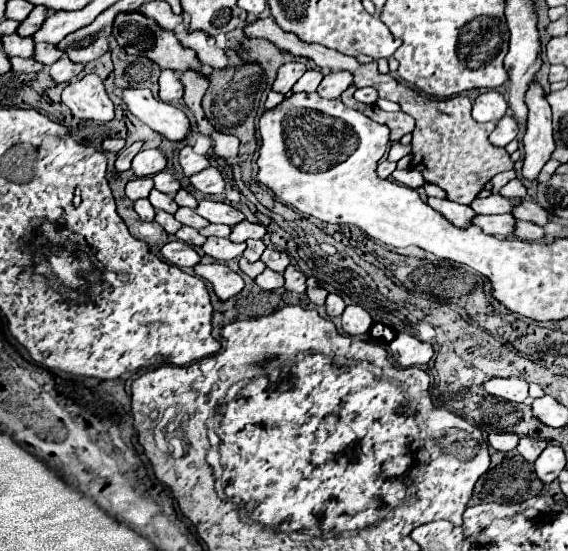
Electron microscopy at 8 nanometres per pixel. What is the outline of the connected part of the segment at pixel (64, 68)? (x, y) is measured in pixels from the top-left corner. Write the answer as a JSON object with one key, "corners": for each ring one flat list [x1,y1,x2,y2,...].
{"corners":[[66,56,64,58,60,58,58,62,54,62,52,66,50,66,50,76,58,82,58,84,66,84,66,82,70,82,72,78,76,78,80,72,82,72,82,64,74,64,74,62,70,62]]}

